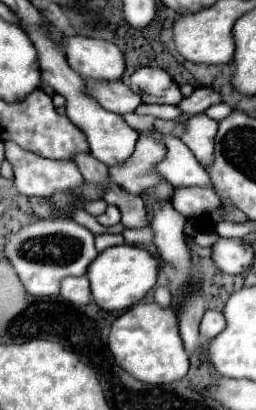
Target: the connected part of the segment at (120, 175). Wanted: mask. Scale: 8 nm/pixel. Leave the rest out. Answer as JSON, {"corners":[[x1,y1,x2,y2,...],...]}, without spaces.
{"corners":[[143,135,135,145,135,153,131,155,131,161,109,169,111,181,131,193,139,193,139,189,155,187,163,181,163,177,155,171,155,167,159,161,165,159,165,155,167,155,167,147,163,139,157,139,153,135]]}

